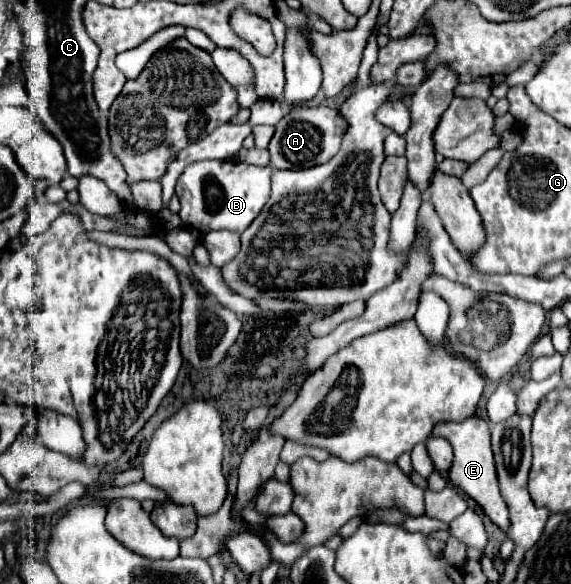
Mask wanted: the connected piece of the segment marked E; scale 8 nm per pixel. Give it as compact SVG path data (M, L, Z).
M470 415L470 419L464 419L462 423L438 423L432 431L434 437L444 437L450 441L454 449L454 459L452 467L448 471L448 477L452 485L460 487L466 495L470 495L474 501L478 501L484 509L484 513L500 527L508 529L508 507L500 495L498 481L496 481L496 467L494 467L494 457L490 449L490 429L488 421L484 421L478 415Z

